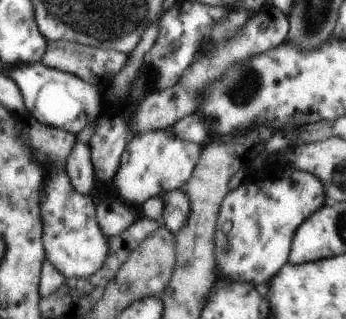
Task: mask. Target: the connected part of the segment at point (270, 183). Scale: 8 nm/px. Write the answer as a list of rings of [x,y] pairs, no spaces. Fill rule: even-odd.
[[[274,162],[248,174],[248,178],[235,190],[228,191],[221,202],[214,233],[218,279],[246,280],[252,282],[262,294],[266,294],[266,278],[272,278],[286,264],[294,232],[308,216],[324,206],[324,200],[326,194],[322,182],[314,174],[292,168],[290,164]]]

